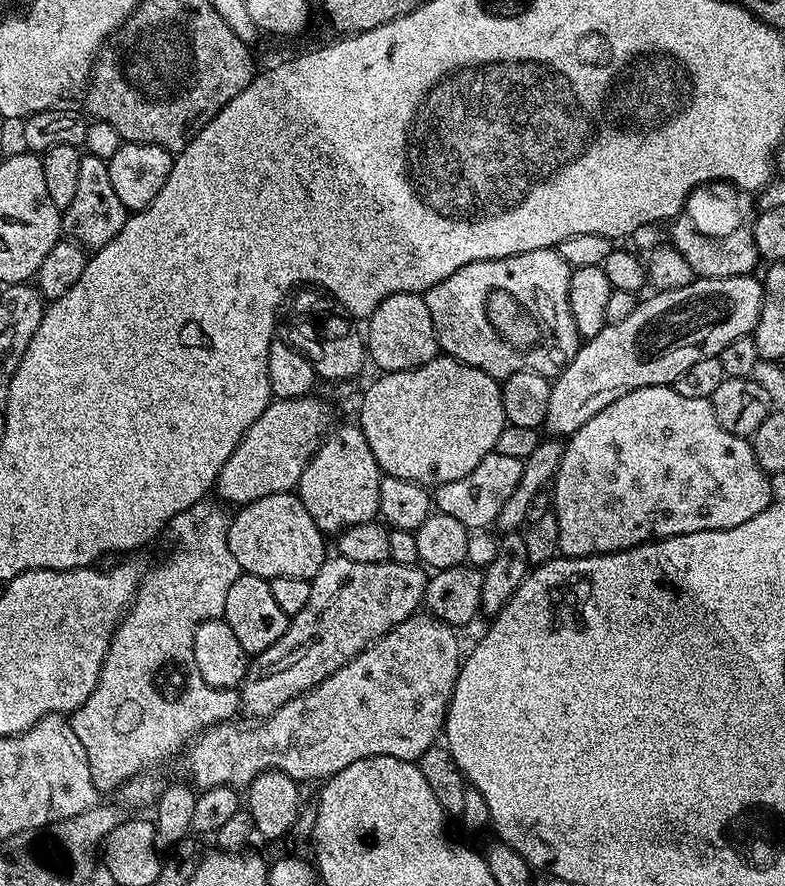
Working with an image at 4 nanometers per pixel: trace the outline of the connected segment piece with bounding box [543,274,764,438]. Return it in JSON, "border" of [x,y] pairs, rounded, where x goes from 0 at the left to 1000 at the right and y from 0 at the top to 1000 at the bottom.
{"border":[[[958,309],[887,314],[879,323],[869,323],[869,327],[836,330],[827,339],[817,337],[803,359],[786,366],[771,366],[761,379],[748,380],[731,404],[702,430],[701,458],[696,462],[692,482],[699,483],[704,493],[722,494],[730,492],[743,479],[752,476],[752,472],[757,472],[762,463],[772,463],[777,454],[794,449],[796,445],[823,436],[860,435],[861,428],[874,422],[874,418],[879,418],[884,409],[916,402],[941,379],[957,379],[968,358],[972,340],[973,322]]]}

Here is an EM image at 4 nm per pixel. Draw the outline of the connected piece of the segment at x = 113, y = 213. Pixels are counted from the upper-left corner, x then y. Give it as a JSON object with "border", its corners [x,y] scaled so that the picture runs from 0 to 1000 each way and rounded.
{"border":[[[103,175],[99,183],[99,211],[89,233],[79,239],[79,262],[85,270],[97,272],[108,282],[135,278],[161,255],[166,236],[155,233],[150,218],[140,205],[136,181],[124,176]]]}

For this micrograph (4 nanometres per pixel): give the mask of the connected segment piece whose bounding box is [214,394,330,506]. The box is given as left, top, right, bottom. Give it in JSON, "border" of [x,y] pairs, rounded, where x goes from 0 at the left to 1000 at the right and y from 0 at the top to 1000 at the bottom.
{"border":[[[397,445],[368,451],[348,450],[346,455],[339,458],[339,463],[334,463],[334,472],[329,472],[329,476],[324,476],[324,481],[313,485],[298,512],[288,517],[288,526],[283,526],[273,547],[274,559],[280,559],[279,563],[287,570],[310,571],[329,562],[339,562],[339,558],[373,554],[381,547],[385,530],[390,530],[395,517],[408,507],[410,493],[419,486],[418,463],[420,463],[419,457]]]}

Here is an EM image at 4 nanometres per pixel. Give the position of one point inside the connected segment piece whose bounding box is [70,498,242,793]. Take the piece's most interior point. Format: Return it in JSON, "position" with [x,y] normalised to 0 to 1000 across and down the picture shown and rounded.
{"position":[191,790]}

